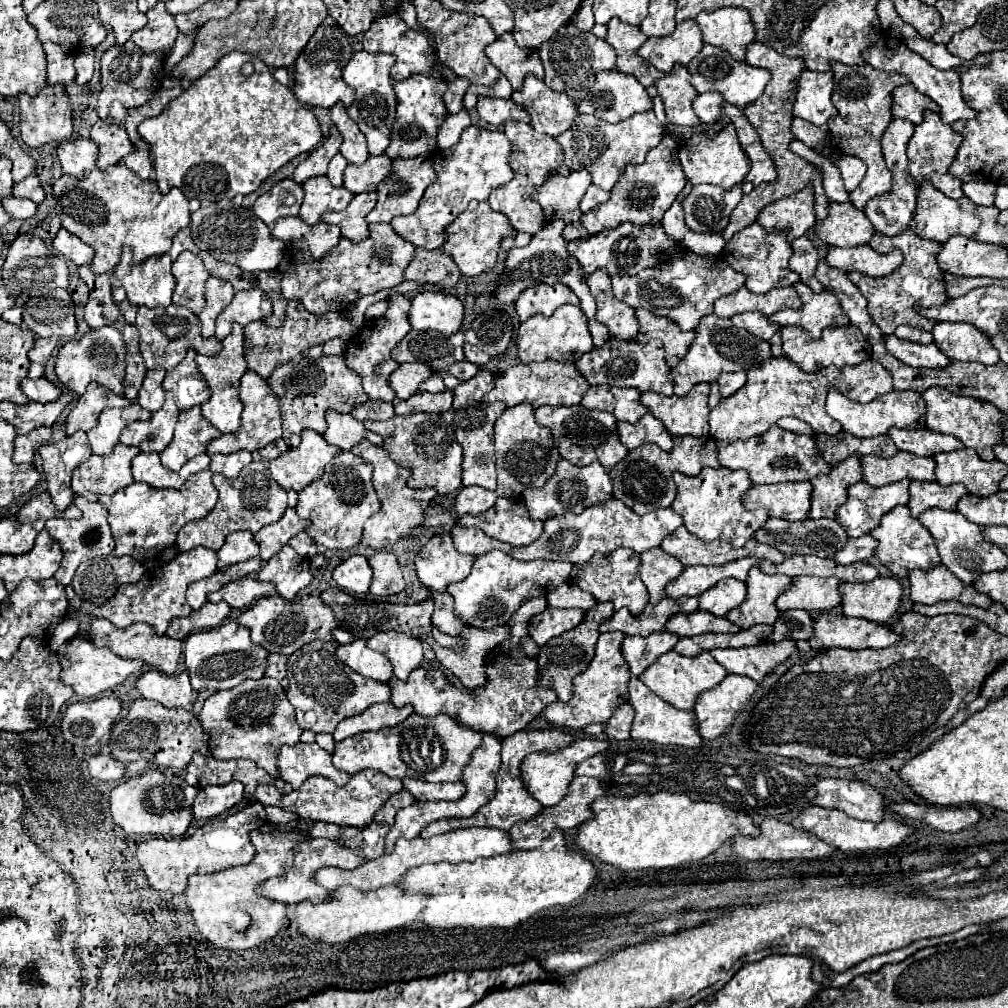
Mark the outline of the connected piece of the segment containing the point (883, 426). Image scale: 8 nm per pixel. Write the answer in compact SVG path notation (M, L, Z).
M834 386L828 390L828 398L826 398L826 410L828 414L838 420L842 424L842 430L858 436L858 438L870 438L870 436L880 436L886 434L888 428L898 426L898 428L924 428L926 426L926 408L924 408L924 400L918 392L888 392L876 400L872 400L870 404L858 404L848 400L846 396L840 394L840 390L834 390Z

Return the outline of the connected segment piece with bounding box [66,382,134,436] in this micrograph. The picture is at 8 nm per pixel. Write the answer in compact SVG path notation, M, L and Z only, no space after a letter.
M92 382L88 386L88 390L80 396L80 400L76 402L76 406L70 410L68 418L66 418L66 434L72 436L78 430L92 430L98 424L98 416L104 408L124 408L134 404L132 400L124 398L124 396L116 396L110 390L106 390L104 386Z

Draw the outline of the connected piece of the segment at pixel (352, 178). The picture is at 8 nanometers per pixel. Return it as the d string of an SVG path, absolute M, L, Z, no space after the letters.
M370 156L362 166L348 164L344 170L344 188L352 194L372 192L390 174L392 160L388 156Z

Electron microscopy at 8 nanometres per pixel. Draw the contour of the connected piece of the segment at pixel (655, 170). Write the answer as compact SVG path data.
M664 134L660 144L648 152L644 164L626 166L620 180L612 188L610 200L606 200L602 206L582 214L582 226L590 234L598 234L606 228L618 226L620 222L632 222L636 226L658 222L658 220L662 220L664 212L670 208L670 204L676 200L678 192L684 186L686 186L686 176L678 162L678 142L670 134Z

